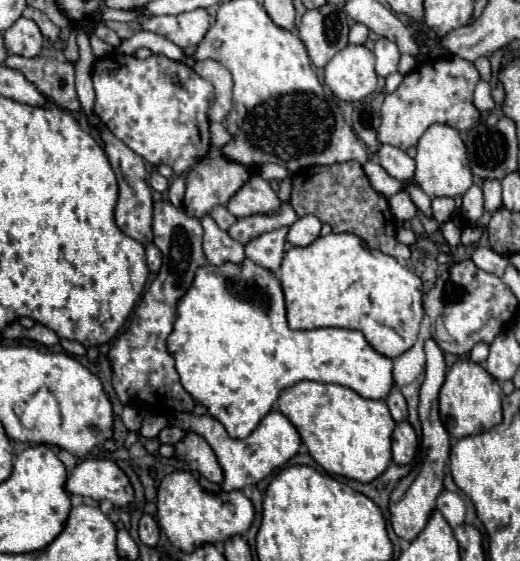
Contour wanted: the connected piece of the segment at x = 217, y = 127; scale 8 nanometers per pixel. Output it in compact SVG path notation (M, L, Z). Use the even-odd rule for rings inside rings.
M213 122L211 124L211 144L213 146L223 146L223 142L229 142L229 134L227 134L227 130L221 126L221 124L217 124L217 122Z

